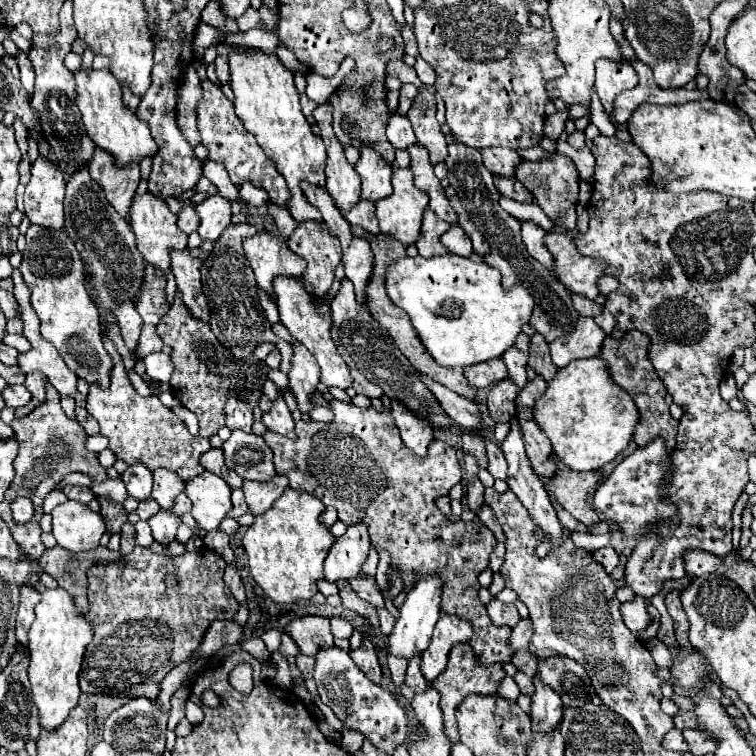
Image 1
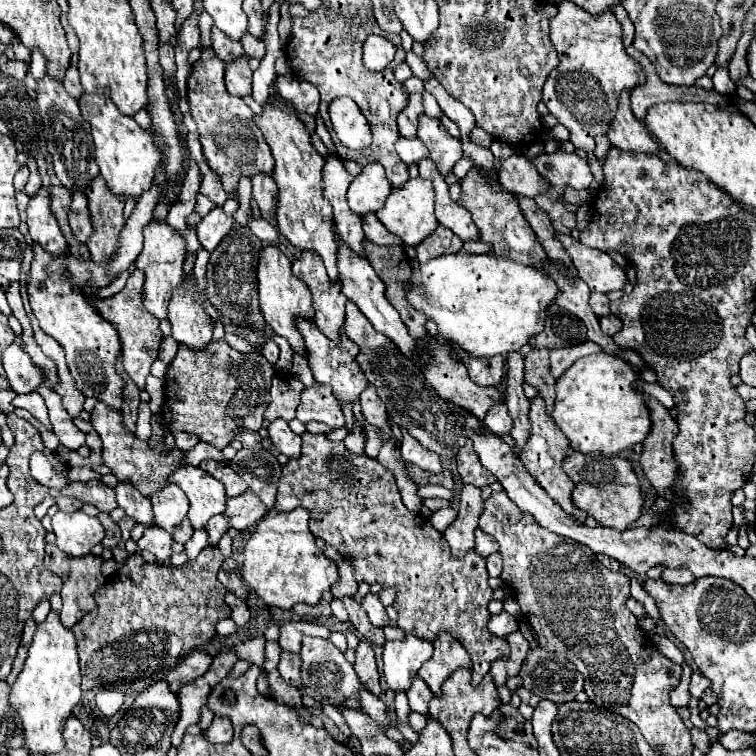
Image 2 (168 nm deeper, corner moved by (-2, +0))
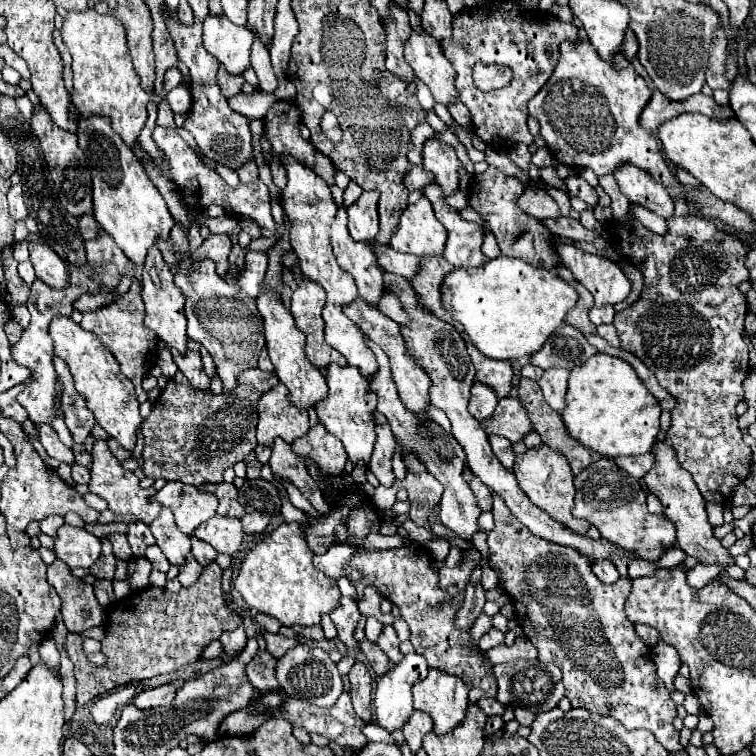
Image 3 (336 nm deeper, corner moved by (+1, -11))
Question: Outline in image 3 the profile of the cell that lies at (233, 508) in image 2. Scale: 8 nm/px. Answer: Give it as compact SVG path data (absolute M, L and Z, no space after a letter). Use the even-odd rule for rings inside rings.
M217 514L205 524L201 524L201 528L193 532L193 536L209 542L213 548L217 548L217 552L233 554L239 548L241 540L245 538L245 530L241 528L241 518Z

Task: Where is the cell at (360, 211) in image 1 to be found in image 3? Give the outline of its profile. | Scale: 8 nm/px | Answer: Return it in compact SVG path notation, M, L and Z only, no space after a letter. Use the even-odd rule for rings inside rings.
M371 240L369 244L371 244L371 248L373 248L375 256L377 256L379 266L381 266L385 272L403 276L403 278L407 278L407 280L413 278L413 274L415 274L417 268L419 268L419 258L417 258L417 256L401 254L401 252L393 250L391 246L381 246L381 244L377 244L375 240Z

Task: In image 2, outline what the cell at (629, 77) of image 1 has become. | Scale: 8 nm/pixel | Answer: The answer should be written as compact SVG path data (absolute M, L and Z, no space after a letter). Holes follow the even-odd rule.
M622 93L618 101L618 113L612 129L608 131L608 139L616 149L624 149L630 153L658 155L660 143L652 139L644 123L640 123L630 109L630 93Z

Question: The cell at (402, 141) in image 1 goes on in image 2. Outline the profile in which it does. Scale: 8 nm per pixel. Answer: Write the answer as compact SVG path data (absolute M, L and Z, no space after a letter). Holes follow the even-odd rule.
M400 137L400 141L396 143L396 151L400 155L400 159L406 165L418 165L420 159L428 157L428 149L424 147L424 143L416 137L416 139L404 139Z

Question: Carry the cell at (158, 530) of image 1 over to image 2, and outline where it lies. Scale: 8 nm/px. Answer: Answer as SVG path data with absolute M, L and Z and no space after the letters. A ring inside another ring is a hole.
M152 527L152 529L146 529L146 531L144 531L144 535L142 535L140 541L138 541L138 547L140 547L142 551L146 549L146 551L154 553L158 561L164 561L164 559L168 559L170 553L172 553L172 549L170 549L172 541L174 541L174 539L168 537L168 533L164 533L164 529Z

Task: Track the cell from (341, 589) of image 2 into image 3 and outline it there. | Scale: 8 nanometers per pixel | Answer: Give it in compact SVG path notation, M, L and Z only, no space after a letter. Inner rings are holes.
M341 596L339 606L333 612L329 612L329 616L331 616L331 620L333 620L333 624L339 632L337 634L339 640L343 644L347 644L347 648L357 648L357 642L353 640L353 630L355 630L359 618L361 618L357 602L347 598L347 596Z

